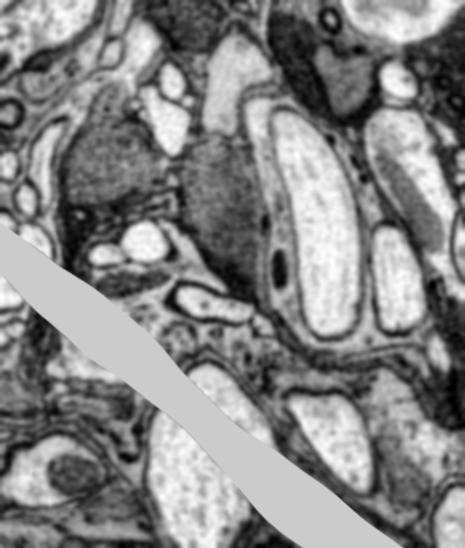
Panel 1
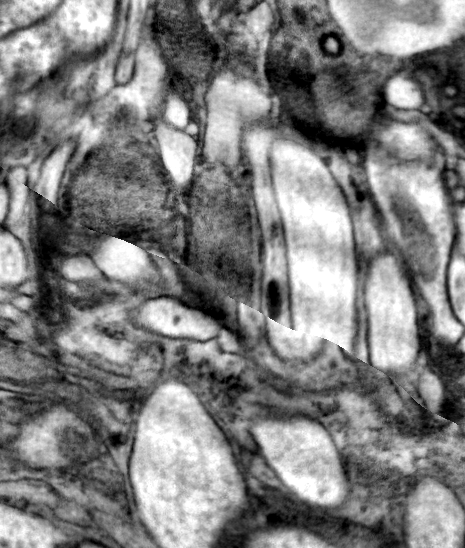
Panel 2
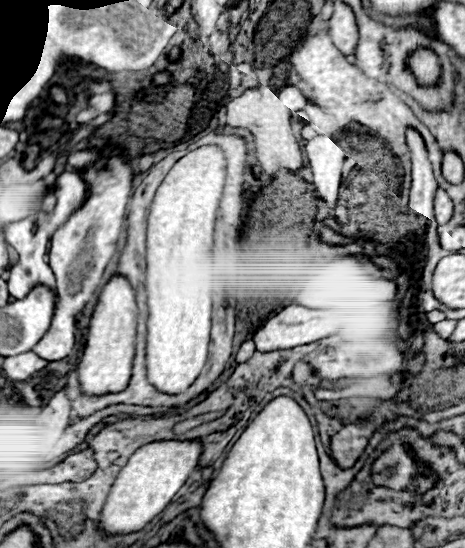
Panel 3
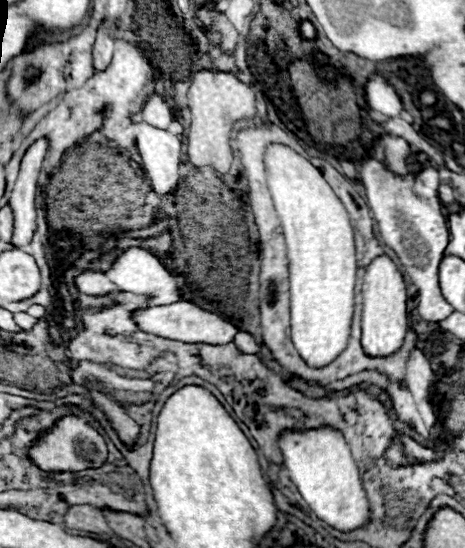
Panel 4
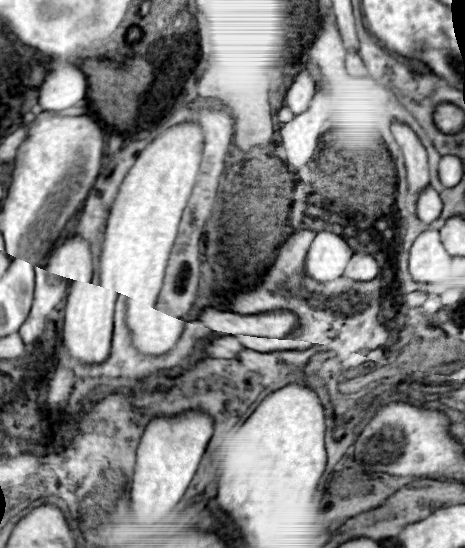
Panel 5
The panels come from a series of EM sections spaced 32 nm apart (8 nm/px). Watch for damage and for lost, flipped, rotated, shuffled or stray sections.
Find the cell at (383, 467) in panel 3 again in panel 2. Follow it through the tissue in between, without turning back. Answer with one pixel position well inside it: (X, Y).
(39, 444)

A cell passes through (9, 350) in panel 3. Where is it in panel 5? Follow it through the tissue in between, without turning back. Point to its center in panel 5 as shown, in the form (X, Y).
(7, 304)

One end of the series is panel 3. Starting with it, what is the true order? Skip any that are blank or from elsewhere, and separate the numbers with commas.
3, 4, 2, 1, 5

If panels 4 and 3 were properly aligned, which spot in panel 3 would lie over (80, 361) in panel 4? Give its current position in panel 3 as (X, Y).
(395, 372)

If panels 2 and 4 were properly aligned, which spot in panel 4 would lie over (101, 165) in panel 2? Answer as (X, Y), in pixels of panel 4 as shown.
(76, 162)

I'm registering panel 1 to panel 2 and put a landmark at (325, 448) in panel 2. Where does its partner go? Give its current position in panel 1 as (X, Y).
(358, 433)

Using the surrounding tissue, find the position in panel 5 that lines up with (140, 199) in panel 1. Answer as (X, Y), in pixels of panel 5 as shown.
(327, 210)

